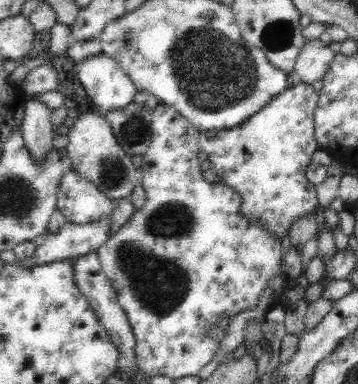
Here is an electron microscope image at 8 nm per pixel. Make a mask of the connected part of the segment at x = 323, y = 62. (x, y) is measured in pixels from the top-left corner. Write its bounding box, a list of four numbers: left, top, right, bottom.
[295,39,334,84]

